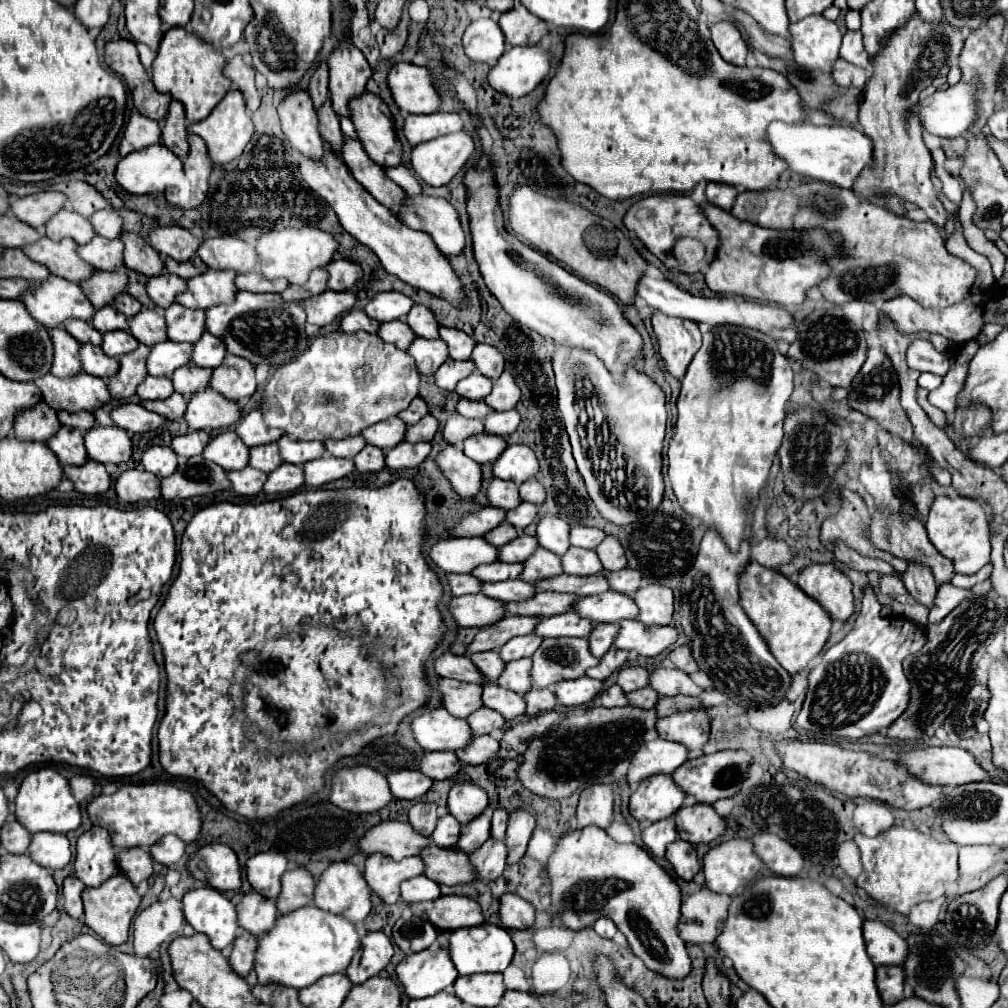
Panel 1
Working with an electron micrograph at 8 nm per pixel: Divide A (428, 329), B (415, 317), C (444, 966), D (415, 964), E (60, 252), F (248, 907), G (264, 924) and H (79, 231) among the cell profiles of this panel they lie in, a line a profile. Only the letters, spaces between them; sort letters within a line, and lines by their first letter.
A B
C D
E
F G
H

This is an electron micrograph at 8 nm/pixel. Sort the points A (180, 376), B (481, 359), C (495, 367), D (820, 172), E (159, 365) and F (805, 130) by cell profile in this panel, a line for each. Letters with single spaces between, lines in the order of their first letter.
A
B C
D F
E

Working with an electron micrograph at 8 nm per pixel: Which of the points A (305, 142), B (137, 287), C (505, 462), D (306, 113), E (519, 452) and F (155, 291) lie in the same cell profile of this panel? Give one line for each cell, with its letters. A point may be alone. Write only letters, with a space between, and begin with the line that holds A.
A D
B
C E
F

